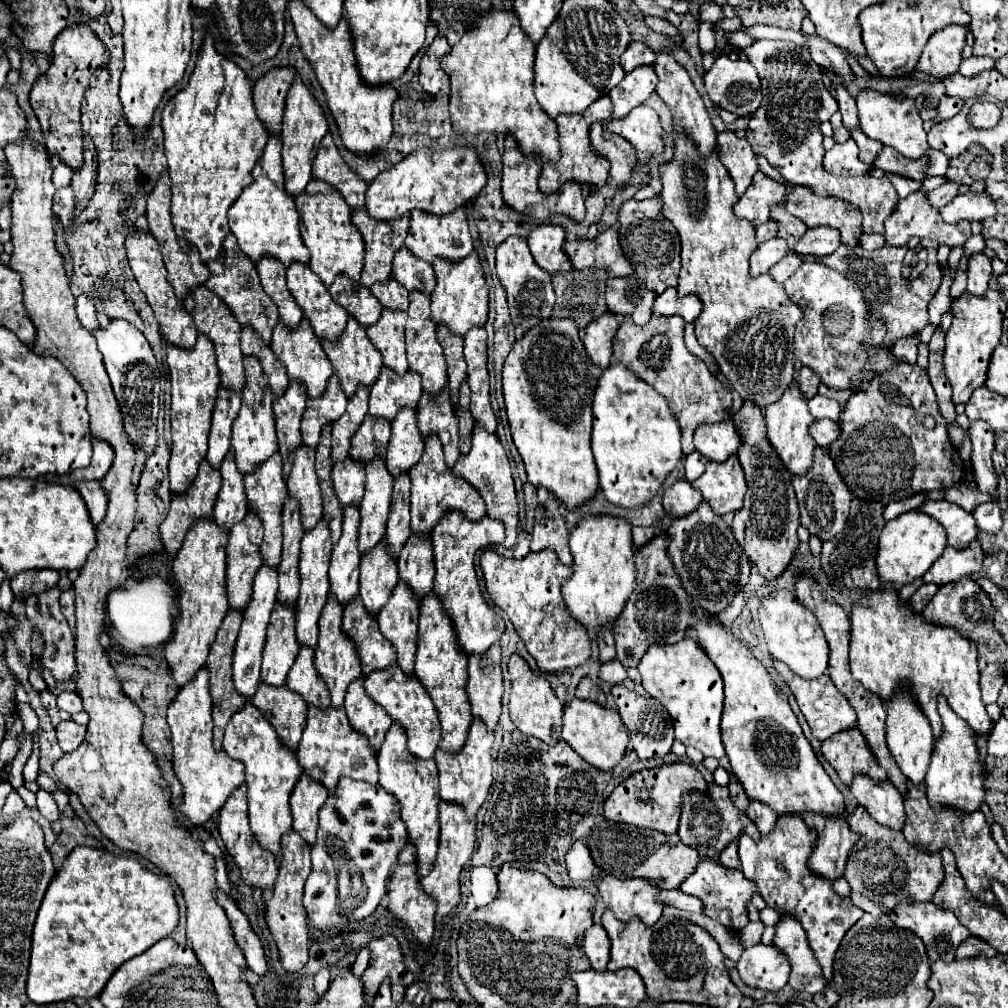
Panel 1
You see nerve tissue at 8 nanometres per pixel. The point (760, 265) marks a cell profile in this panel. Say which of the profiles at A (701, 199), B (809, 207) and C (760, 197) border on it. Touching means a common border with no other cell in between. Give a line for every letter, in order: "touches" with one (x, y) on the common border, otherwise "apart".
A: touches (749, 266)
B: apart
C: apart

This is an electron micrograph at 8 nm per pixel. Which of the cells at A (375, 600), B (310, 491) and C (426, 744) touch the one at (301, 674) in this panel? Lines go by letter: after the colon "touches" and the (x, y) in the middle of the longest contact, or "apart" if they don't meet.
A: apart
B: apart
C: apart

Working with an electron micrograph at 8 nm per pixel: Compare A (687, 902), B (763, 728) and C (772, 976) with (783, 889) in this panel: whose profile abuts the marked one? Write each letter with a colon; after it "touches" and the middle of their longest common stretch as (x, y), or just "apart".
A: apart
B: touches (790, 815)
C: apart

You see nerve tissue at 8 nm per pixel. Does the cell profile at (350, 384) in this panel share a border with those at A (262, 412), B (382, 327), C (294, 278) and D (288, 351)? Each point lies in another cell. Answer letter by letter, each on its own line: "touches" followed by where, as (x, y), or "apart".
A: apart
B: touches (374, 346)
C: touches (339, 336)
D: touches (326, 356)

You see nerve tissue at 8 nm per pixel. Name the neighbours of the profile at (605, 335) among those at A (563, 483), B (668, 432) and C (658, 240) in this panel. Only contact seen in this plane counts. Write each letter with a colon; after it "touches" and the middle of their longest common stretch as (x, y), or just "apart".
A: touches (588, 355)
B: touches (608, 365)
C: apart

